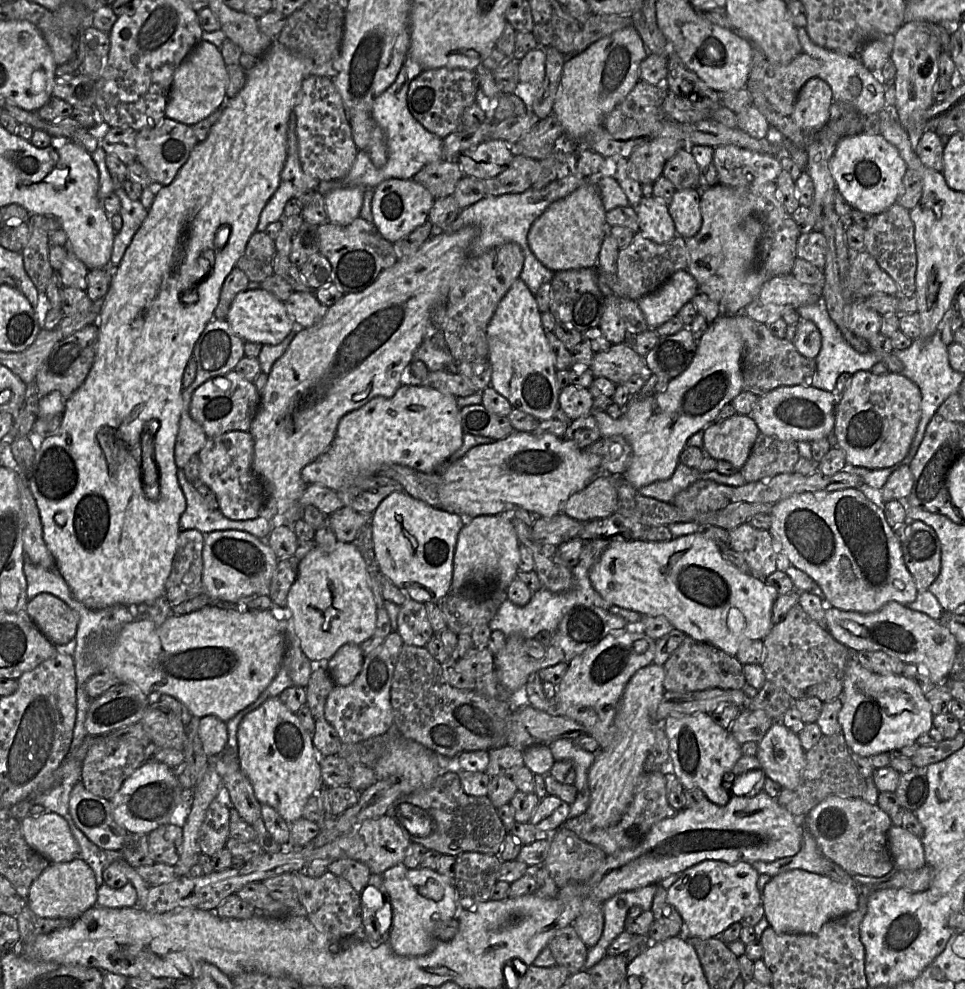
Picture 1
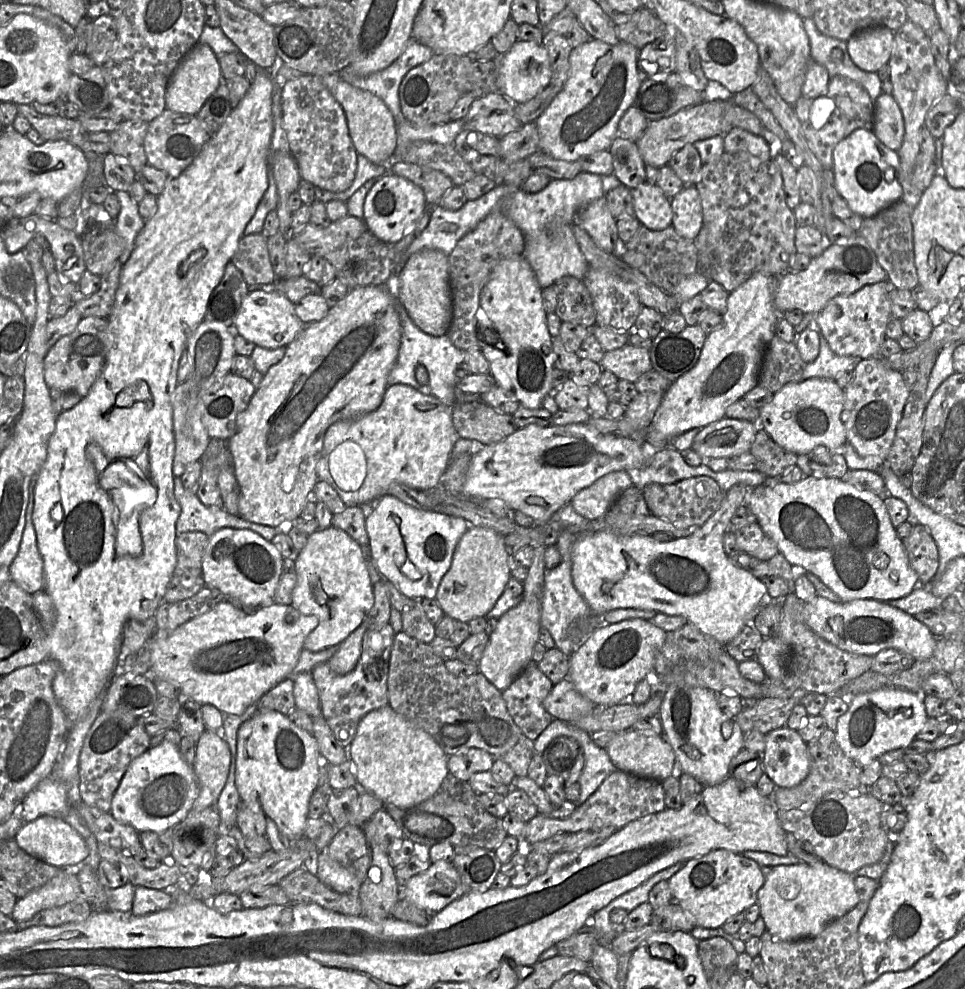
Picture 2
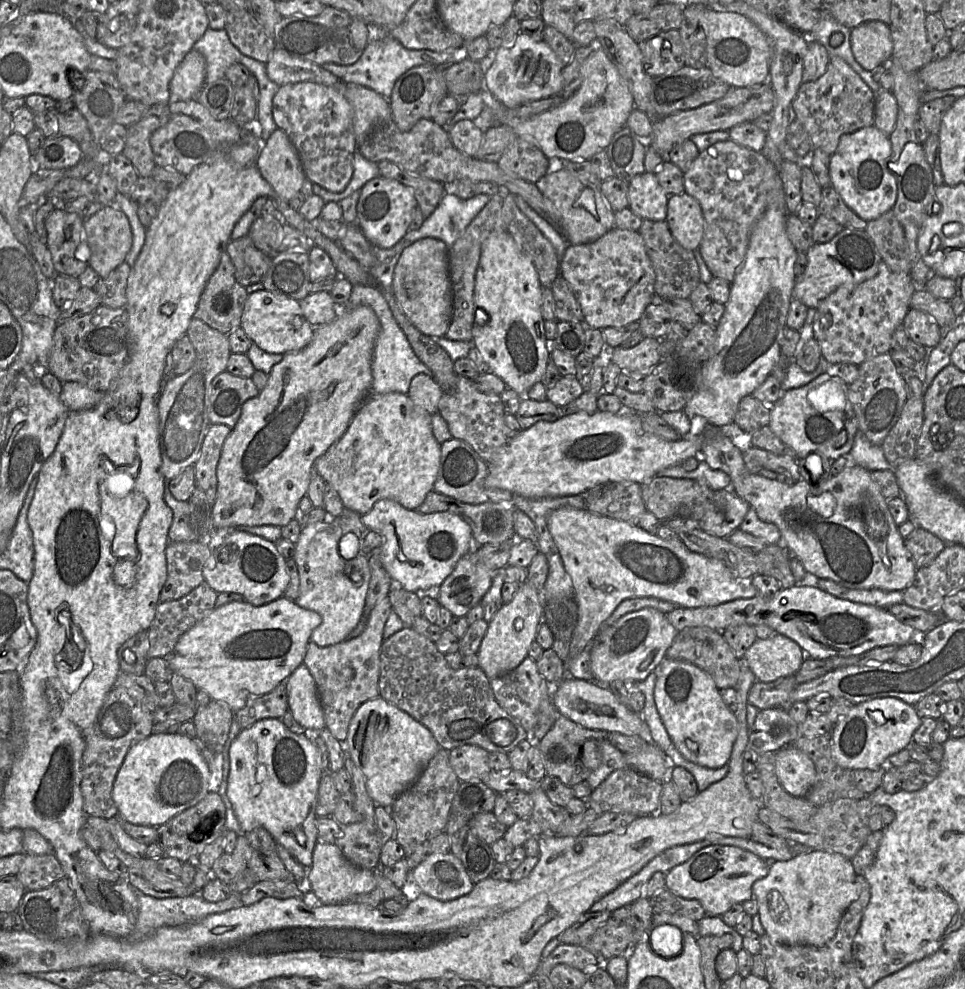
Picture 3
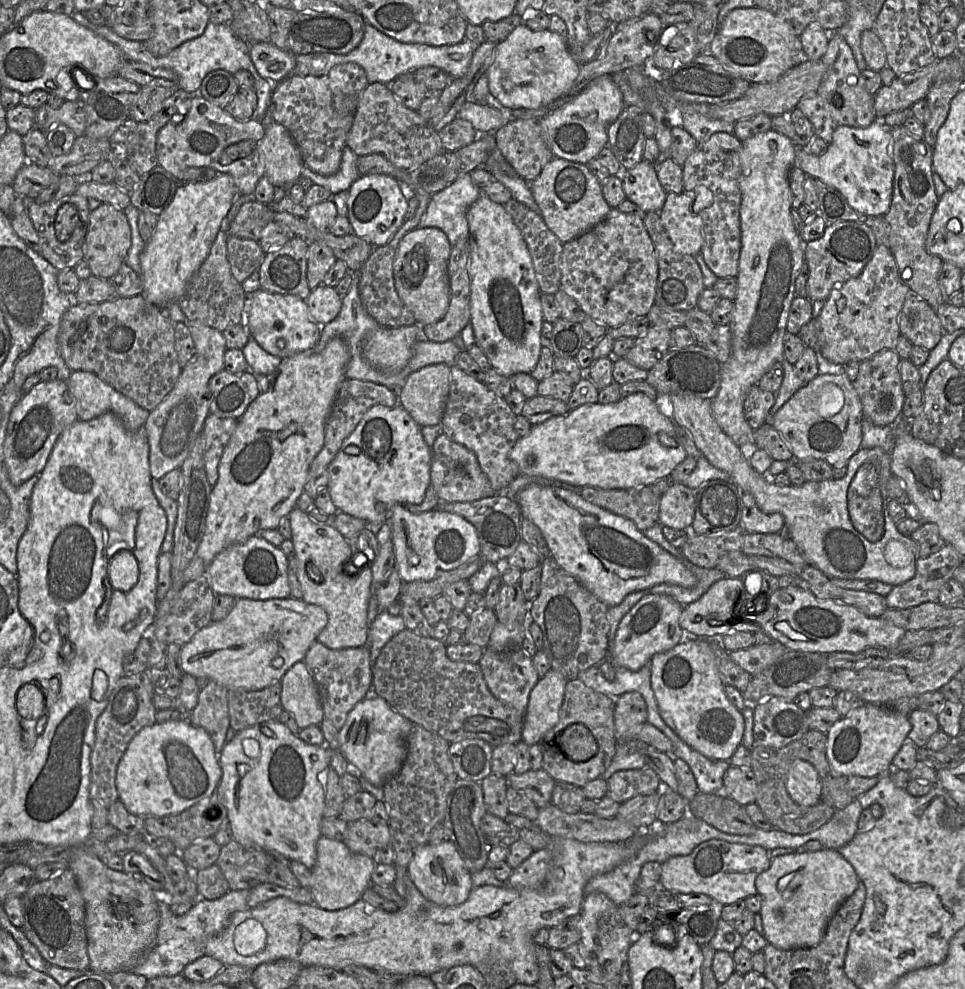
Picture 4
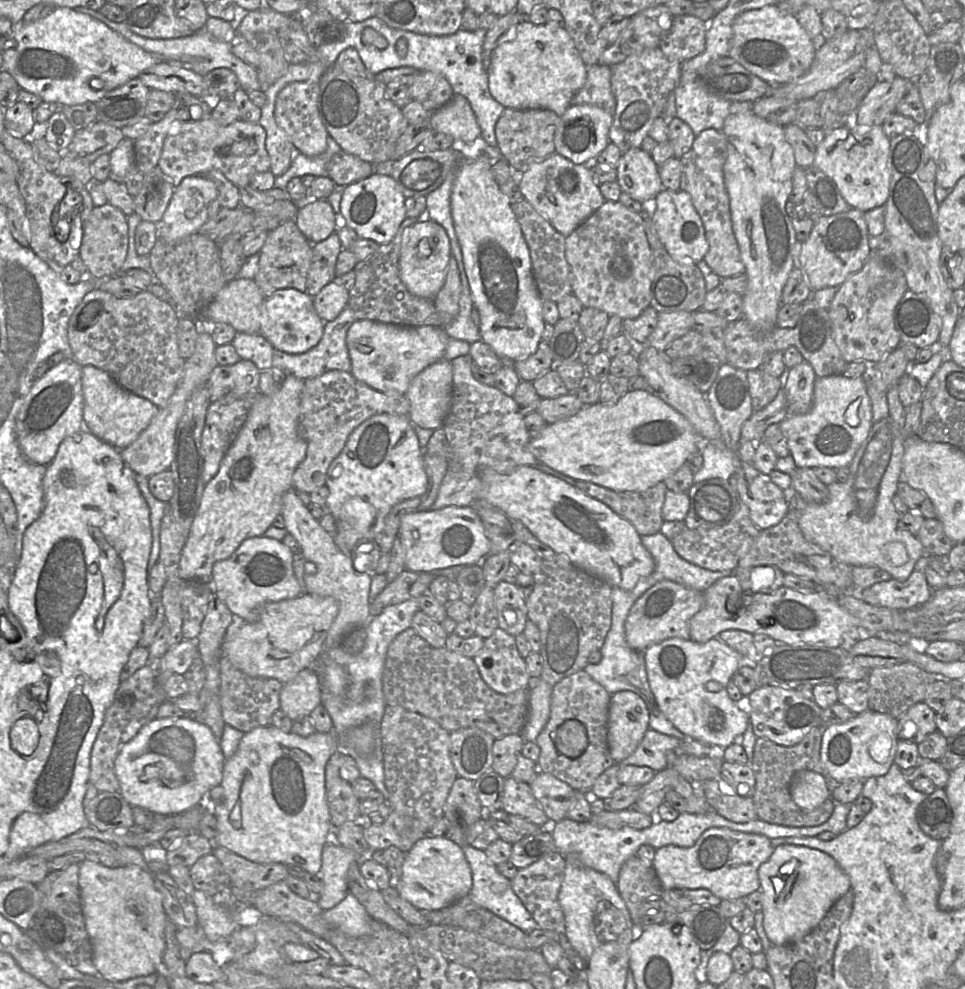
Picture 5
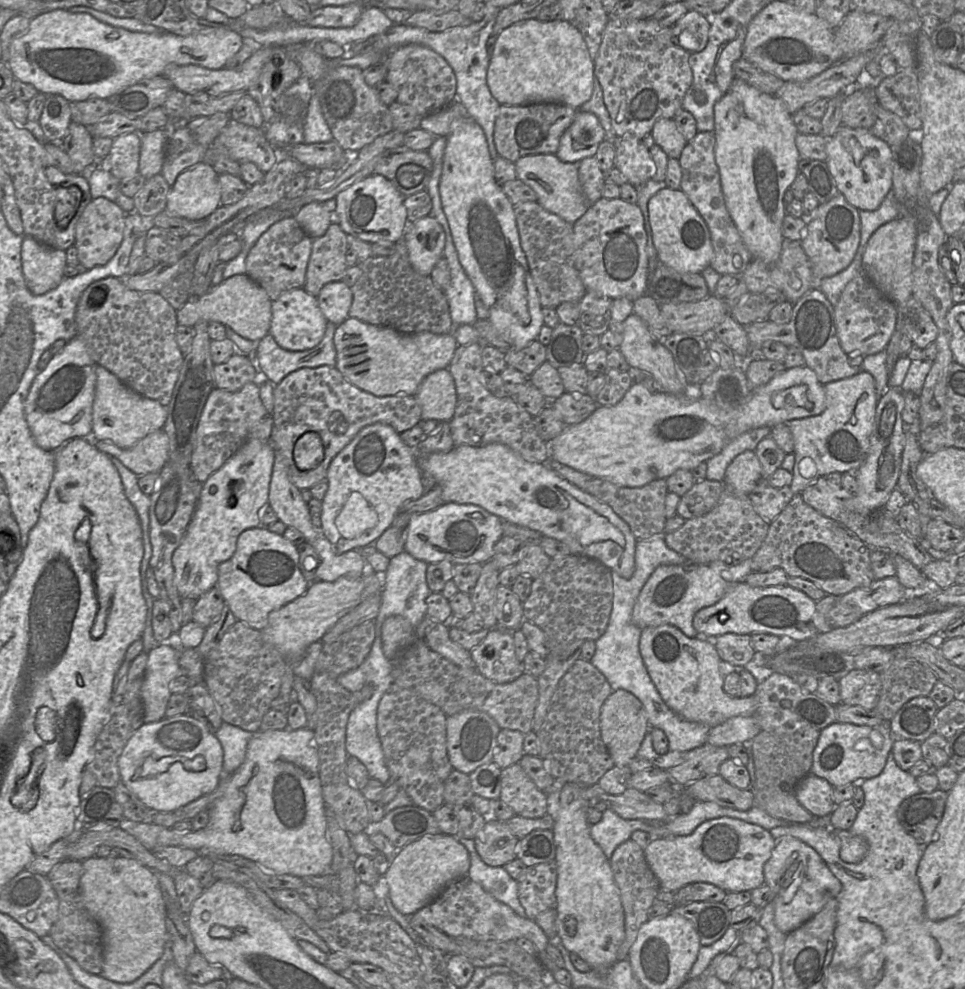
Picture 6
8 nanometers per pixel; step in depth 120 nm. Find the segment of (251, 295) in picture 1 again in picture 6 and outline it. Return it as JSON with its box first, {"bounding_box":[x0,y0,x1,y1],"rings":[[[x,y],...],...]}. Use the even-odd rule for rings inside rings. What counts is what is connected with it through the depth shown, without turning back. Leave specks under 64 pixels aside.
{"bounding_box":[269,288,328,351],"rings":[[[304,288],[286,290],[275,301],[272,301],[272,320],[269,333],[286,350],[303,351],[315,347],[322,340],[327,324],[328,320],[321,312],[317,298]]]}

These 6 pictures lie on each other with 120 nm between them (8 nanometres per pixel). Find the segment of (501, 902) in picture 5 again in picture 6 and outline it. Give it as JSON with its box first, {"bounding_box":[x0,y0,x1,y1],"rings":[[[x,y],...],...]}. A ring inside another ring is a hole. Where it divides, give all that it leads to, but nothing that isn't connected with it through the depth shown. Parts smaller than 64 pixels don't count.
{"bounding_box":[456,837,527,917],"rings":[[[456,837],[469,853],[469,879],[480,884],[485,891],[498,901],[508,905],[516,914],[527,917],[518,897],[518,881],[513,879],[504,867],[493,867],[483,862],[479,856],[474,840]]]}

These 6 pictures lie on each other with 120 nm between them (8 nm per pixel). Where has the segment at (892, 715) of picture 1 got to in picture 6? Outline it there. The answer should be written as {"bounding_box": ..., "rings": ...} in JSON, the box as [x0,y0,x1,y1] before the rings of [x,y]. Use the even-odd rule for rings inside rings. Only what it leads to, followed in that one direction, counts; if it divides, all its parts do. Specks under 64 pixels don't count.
{"bounding_box":[811,722,893,787],"rings":[[[834,722],[820,730],[811,773],[827,780],[833,787],[848,783],[859,785],[861,780],[876,777],[883,771],[893,743],[889,722],[876,726]]]}

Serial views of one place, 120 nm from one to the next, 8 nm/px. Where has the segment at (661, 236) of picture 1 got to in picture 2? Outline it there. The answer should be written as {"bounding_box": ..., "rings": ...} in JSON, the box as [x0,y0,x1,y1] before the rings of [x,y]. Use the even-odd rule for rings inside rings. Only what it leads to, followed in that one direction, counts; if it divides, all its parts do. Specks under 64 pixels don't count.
{"bounding_box":[631,181,671,230],"rings":[[[645,181],[631,191],[634,215],[642,226],[651,230],[663,230],[671,225],[671,199],[657,184]]]}

